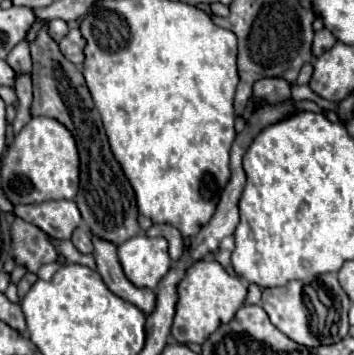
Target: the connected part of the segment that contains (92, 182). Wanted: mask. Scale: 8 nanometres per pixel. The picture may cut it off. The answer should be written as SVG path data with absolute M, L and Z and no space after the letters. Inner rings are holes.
M43 28L37 34L35 42L31 44L31 58L33 62L39 62L39 72L37 72L39 94L31 106L31 112L33 116L49 116L59 120L63 126L67 126L67 130L75 138L79 162L81 162L81 184L75 198L87 228L95 236L115 244L127 242L129 238L141 234L143 230L139 226L139 208L137 208L135 192L109 148L109 140L103 130L101 116L89 96L81 70L59 52L57 42L49 38L47 28Z

